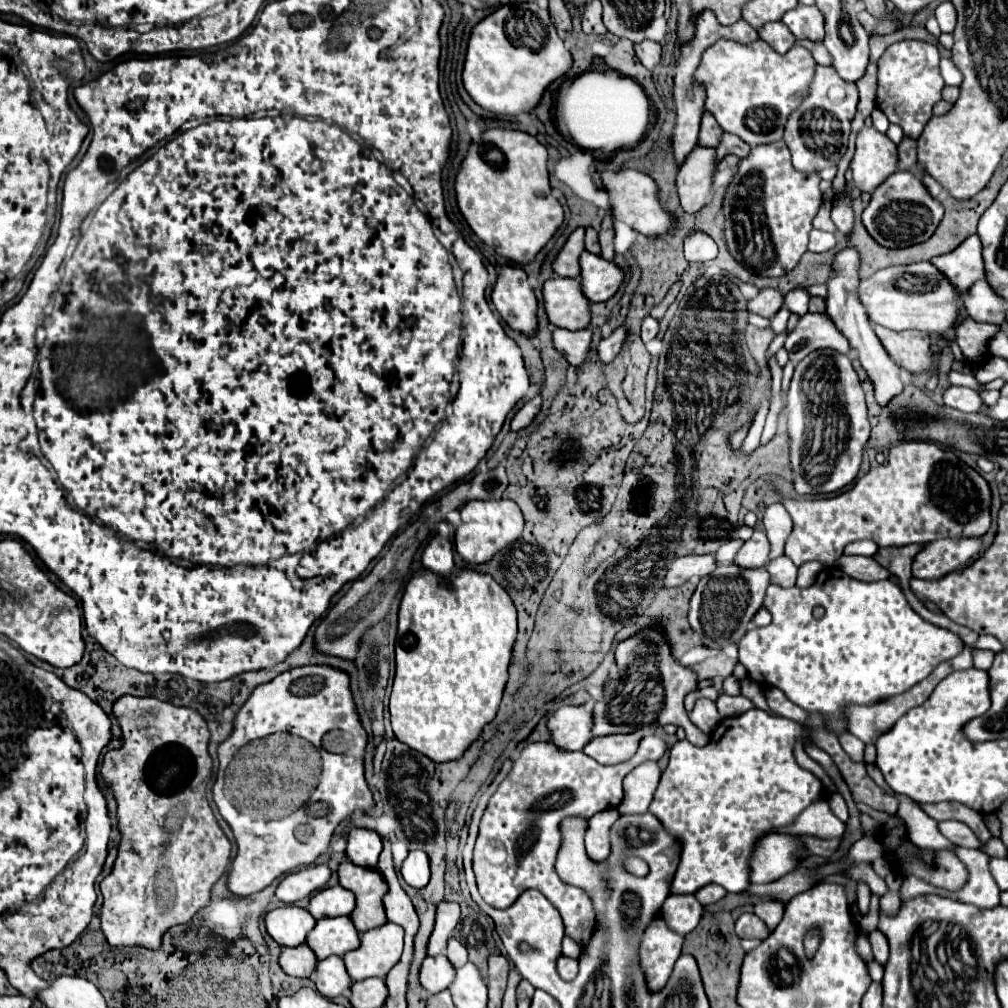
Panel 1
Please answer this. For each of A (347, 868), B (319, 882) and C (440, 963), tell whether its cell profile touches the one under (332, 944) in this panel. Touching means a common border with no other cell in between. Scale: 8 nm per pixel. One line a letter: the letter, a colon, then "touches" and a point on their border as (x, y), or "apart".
A: touches (354, 926)
B: apart
C: apart

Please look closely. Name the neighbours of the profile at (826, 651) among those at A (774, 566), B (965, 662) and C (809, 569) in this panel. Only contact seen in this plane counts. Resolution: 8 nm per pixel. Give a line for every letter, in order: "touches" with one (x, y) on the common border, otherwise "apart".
A: touches (782, 585)
B: touches (900, 693)
C: touches (804, 587)

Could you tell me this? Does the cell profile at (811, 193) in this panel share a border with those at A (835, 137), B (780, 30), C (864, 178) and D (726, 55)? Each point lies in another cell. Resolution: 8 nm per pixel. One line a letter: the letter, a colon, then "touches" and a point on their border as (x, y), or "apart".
A: touches (793, 164)
B: apart
C: apart
D: touches (767, 143)

